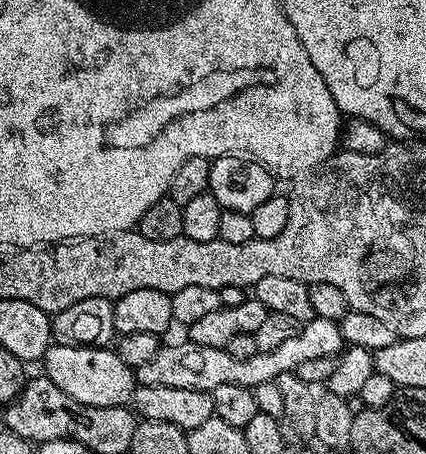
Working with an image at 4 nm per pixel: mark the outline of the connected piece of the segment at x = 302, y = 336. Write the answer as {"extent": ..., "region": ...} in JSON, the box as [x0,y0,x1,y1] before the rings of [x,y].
{"extent":[135,316,346,394],"region":[[[314,316],[312,320],[302,323],[297,329],[295,338],[287,338],[275,350],[257,352],[251,358],[231,358],[223,348],[199,346],[182,342],[158,347],[151,362],[143,362],[135,369],[135,380],[140,386],[175,386],[175,390],[199,390],[212,394],[215,386],[247,386],[254,388],[263,382],[277,381],[279,374],[296,372],[302,362],[311,358],[336,358],[346,347],[341,333],[340,323],[336,320]]]}

